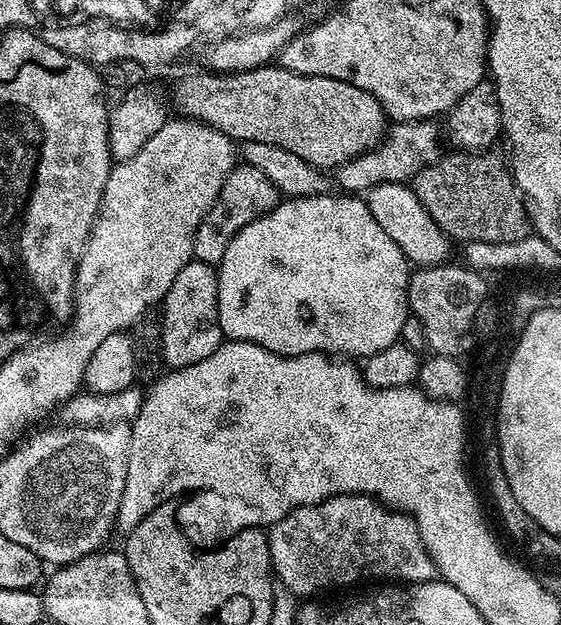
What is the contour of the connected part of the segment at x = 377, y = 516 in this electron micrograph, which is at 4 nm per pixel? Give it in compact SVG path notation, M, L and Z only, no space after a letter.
M355 494L331 496L329 500L324 500L320 504L296 508L271 525L268 536L268 558L275 579L279 583L281 580L294 595L304 596L300 598L311 597L308 596L311 592L320 592L323 588L340 588L344 580L352 584L363 576L377 576L380 580L396 580L392 582L410 585L423 584L437 575L411 516L386 508L380 501L373 500L370 496Z

